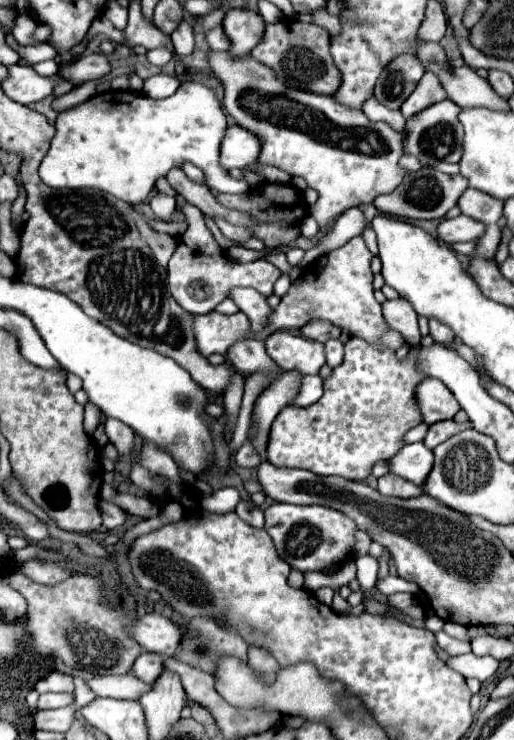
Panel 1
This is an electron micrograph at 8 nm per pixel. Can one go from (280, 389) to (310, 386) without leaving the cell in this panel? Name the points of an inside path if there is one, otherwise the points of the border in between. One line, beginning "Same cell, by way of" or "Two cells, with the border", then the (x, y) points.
Two cells, with the border (288, 405), (288, 403), (292, 400), (292, 397), (295, 397), (295, 394), (298, 392), (300, 386), (300, 379), (302, 379), (304, 375)

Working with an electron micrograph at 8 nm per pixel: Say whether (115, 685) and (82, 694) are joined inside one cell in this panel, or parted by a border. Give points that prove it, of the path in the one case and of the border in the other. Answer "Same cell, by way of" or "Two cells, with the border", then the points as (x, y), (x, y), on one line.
Two cells, with the border (86, 682), (88, 684), (88, 687), (91, 688), (93, 692), (95, 692), (96, 697)

